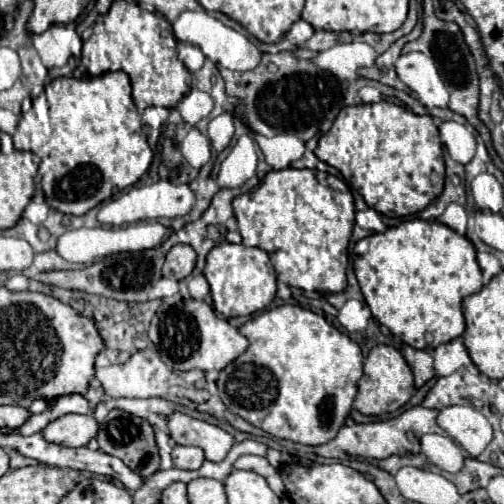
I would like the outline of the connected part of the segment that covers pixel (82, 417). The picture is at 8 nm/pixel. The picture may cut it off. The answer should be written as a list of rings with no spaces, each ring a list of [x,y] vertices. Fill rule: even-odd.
[[[65,414],[47,424],[41,432],[47,442],[61,446],[87,446],[99,432],[99,424],[93,414]]]

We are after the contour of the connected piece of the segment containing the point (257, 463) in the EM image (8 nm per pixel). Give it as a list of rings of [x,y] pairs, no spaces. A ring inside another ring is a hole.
[[[241,456],[235,464],[233,464],[237,470],[251,470],[251,472],[257,472],[261,474],[267,484],[271,486],[271,490],[281,498],[285,494],[285,486],[283,486],[283,480],[279,476],[279,472],[267,462],[267,458],[263,456]]]

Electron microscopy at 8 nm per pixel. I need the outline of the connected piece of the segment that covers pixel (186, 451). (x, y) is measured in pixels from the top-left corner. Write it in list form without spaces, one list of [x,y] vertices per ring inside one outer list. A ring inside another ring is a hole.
[[[175,446],[173,452],[173,464],[181,470],[197,470],[203,464],[203,452],[195,446]]]

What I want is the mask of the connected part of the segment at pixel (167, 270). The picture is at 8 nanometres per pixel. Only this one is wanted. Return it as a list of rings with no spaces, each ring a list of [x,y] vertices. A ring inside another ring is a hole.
[[[177,244],[167,252],[165,264],[163,264],[163,276],[181,280],[191,274],[195,268],[195,250],[187,244]]]

